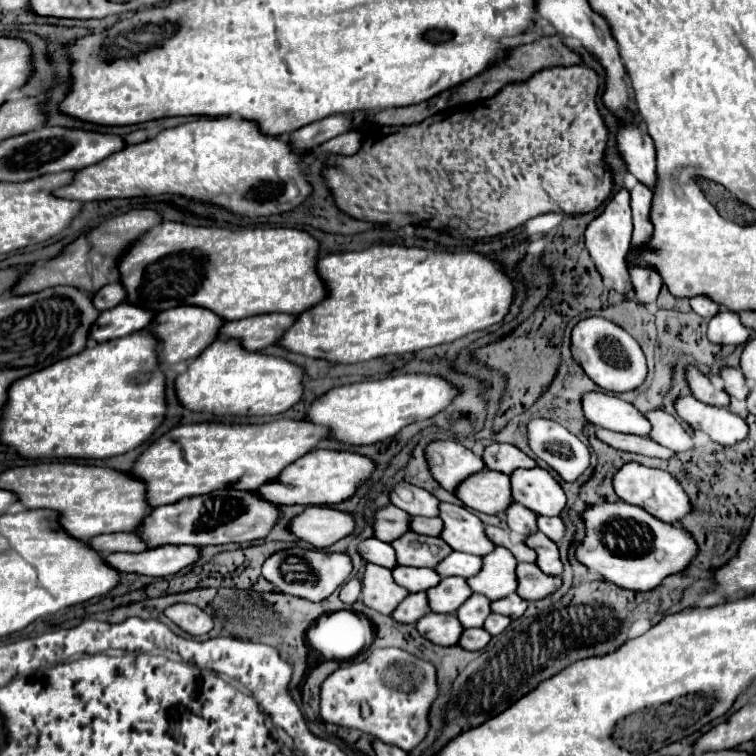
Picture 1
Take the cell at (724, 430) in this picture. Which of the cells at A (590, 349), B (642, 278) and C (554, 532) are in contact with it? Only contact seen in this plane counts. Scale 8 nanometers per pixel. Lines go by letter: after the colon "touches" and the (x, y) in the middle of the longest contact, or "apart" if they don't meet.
A: apart
B: apart
C: apart

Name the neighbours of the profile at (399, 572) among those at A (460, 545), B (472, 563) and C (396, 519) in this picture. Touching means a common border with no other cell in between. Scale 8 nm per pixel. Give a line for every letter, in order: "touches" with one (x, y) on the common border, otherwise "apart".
A: apart
B: touches (437, 572)
C: apart

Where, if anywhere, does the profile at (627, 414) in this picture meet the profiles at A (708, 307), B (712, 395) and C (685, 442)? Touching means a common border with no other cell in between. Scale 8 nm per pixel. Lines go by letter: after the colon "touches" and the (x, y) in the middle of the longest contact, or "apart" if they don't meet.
A: apart
B: apart
C: touches (649, 423)

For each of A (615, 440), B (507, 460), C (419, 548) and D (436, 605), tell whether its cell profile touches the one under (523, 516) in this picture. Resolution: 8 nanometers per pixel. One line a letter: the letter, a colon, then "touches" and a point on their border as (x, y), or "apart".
A: apart
B: apart
C: apart
D: apart

